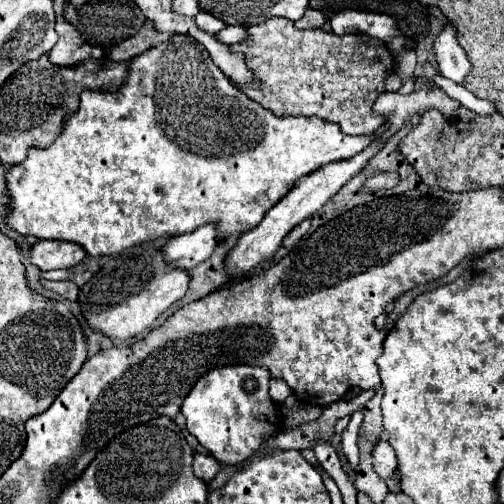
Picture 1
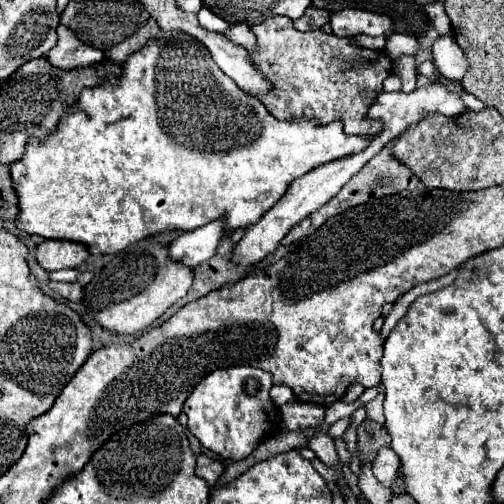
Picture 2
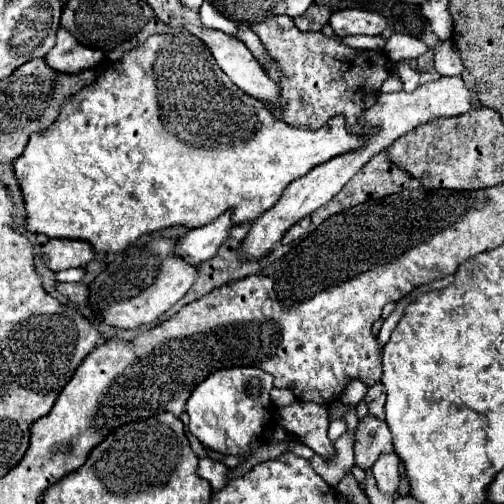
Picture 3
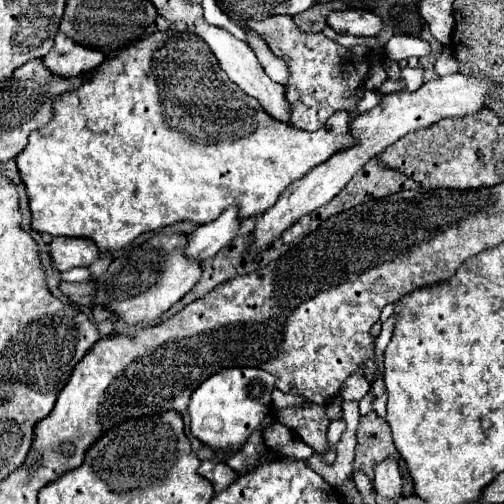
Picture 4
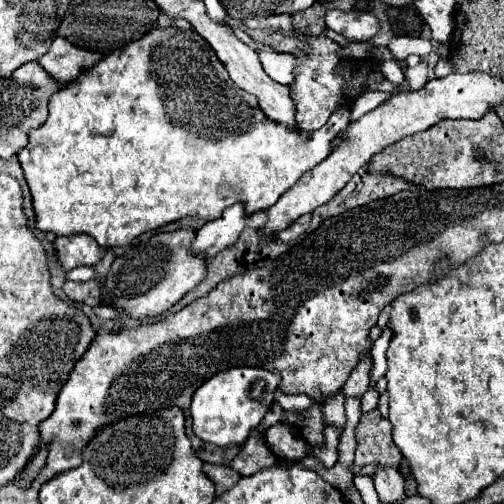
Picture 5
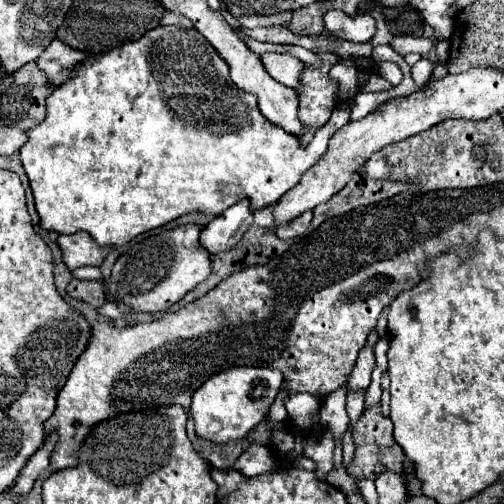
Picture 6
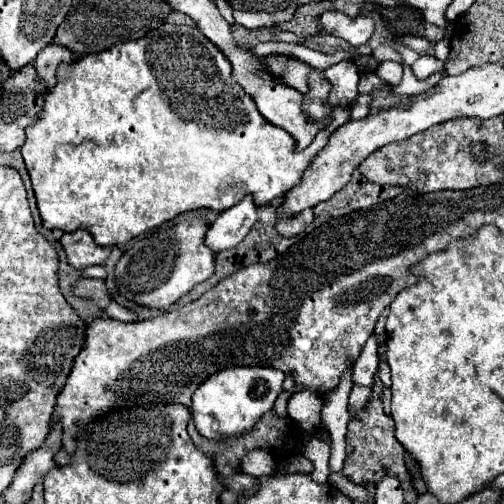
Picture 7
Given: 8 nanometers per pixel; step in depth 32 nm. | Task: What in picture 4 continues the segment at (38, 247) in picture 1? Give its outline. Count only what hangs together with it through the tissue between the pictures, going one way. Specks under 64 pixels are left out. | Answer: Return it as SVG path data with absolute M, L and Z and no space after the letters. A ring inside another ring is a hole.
M54 238L50 242L50 256L58 270L70 270L76 266L90 266L102 254L88 238Z

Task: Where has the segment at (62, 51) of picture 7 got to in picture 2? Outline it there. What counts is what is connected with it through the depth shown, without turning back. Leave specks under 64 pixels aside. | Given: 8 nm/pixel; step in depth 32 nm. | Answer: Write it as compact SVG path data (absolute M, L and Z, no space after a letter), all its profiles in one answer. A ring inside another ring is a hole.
M64 24L58 26L58 42L56 46L48 52L48 62L54 68L60 70L76 70L76 68L84 68L88 64L96 64L104 58L104 54L100 50L92 50L86 44L82 44L78 40L78 36L66 28Z

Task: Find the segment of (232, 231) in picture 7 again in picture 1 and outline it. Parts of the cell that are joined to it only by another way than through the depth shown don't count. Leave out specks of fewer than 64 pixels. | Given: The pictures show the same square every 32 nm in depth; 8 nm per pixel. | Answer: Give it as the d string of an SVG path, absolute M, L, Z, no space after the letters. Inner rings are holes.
M208 224L196 228L194 232L174 236L164 246L162 252L170 264L192 270L196 264L208 260L208 256L212 256L216 246L218 246L218 228L216 224Z

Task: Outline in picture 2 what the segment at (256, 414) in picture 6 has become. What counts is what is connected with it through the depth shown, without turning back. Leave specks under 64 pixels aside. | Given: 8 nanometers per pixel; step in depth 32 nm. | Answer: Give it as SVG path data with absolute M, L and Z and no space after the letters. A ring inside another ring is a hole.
M234 366L234 368L218 368L212 374L208 374L188 396L184 404L184 412L188 416L188 430L200 440L200 444L222 458L242 460L258 446L260 440L274 434L274 418L270 414L276 412L276 406L272 404L268 392L272 388L272 376L260 368L252 366Z

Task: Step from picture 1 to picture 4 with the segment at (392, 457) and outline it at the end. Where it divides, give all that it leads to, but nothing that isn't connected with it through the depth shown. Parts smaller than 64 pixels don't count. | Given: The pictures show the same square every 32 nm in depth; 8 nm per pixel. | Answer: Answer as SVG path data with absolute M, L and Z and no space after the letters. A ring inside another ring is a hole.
M380 462L374 470L374 488L386 500L396 500L402 496L402 476L396 462Z

